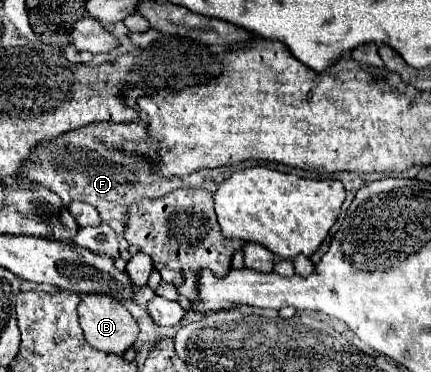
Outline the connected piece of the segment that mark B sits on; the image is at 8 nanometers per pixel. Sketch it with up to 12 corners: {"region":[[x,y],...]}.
{"region":[[81,296],[85,340],[123,356],[139,326],[121,302]]}

